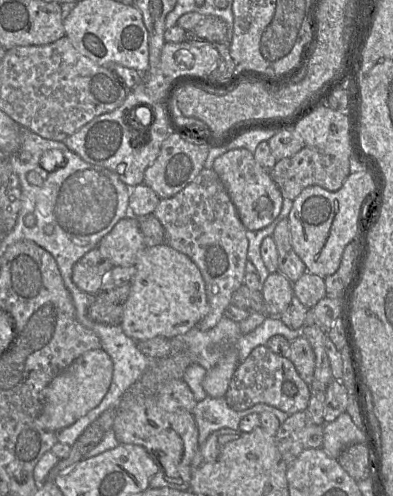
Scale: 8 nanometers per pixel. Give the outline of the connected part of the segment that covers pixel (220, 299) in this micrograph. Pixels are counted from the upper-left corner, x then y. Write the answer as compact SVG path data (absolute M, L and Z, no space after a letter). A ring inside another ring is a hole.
M203 168L197 177L184 189L170 198L161 199L153 215L161 222L167 235L167 245L188 256L199 268L205 282L208 313L195 326L201 331L215 327L231 304L231 297L244 284L247 262L248 239L246 228L238 217L222 181L213 169Z

